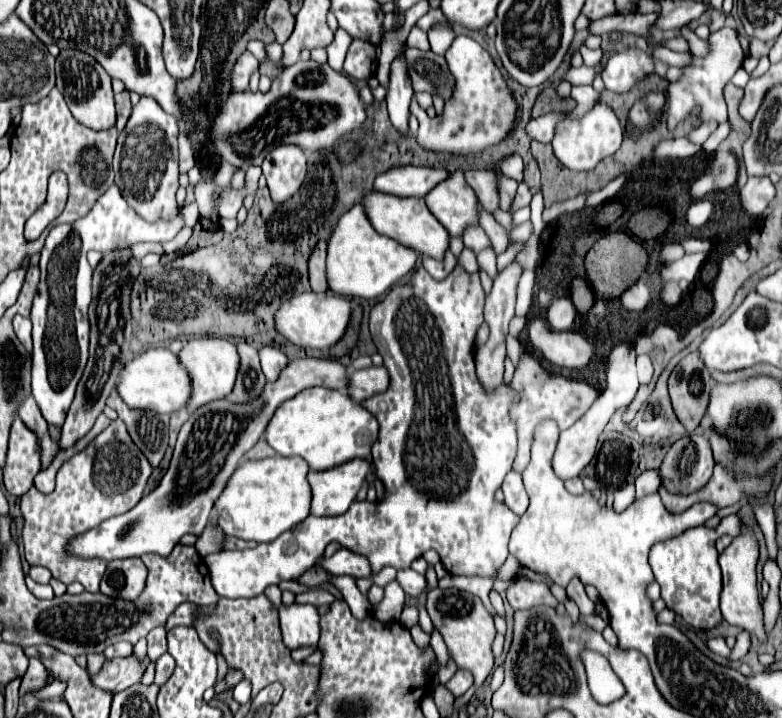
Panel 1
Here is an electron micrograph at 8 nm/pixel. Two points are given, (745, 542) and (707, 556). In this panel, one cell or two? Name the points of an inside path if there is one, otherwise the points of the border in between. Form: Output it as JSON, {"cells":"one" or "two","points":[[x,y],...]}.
{"cells":"two","points":[[720,553],[719,566],[721,567],[721,576],[723,577],[723,589],[720,595],[719,606],[723,615],[724,625]]}

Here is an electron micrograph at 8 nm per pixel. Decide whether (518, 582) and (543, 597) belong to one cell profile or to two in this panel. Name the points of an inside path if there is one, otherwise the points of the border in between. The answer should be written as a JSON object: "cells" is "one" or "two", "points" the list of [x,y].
{"cells":"one","points":[[531,591]]}

